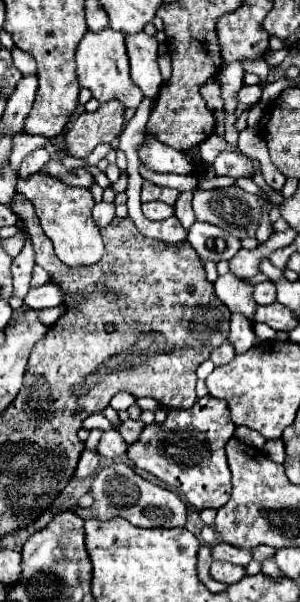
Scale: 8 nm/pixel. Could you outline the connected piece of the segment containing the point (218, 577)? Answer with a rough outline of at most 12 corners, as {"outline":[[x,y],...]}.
{"outline":[[213,561],[211,577],[233,585],[245,577],[245,567]]}

